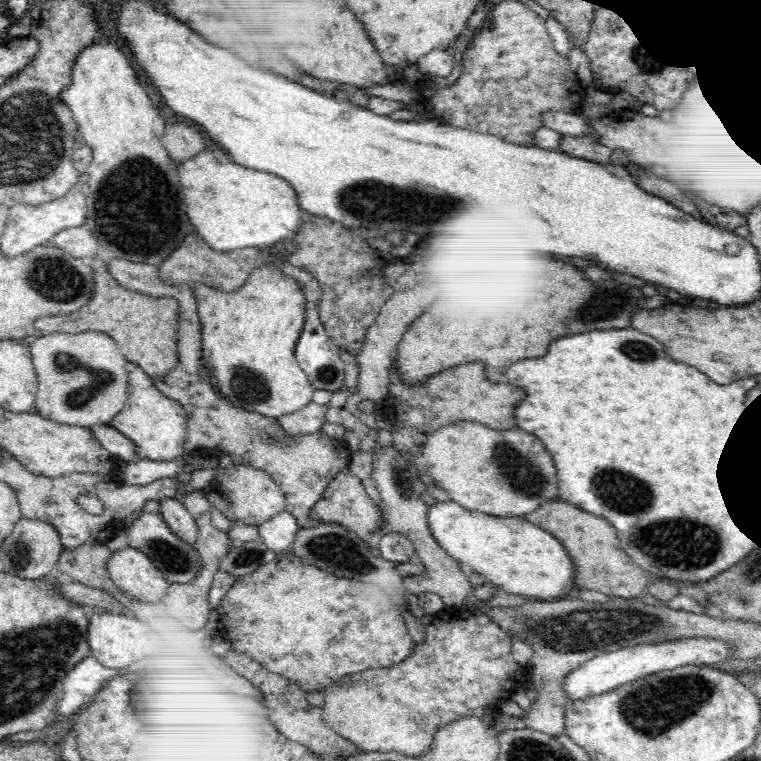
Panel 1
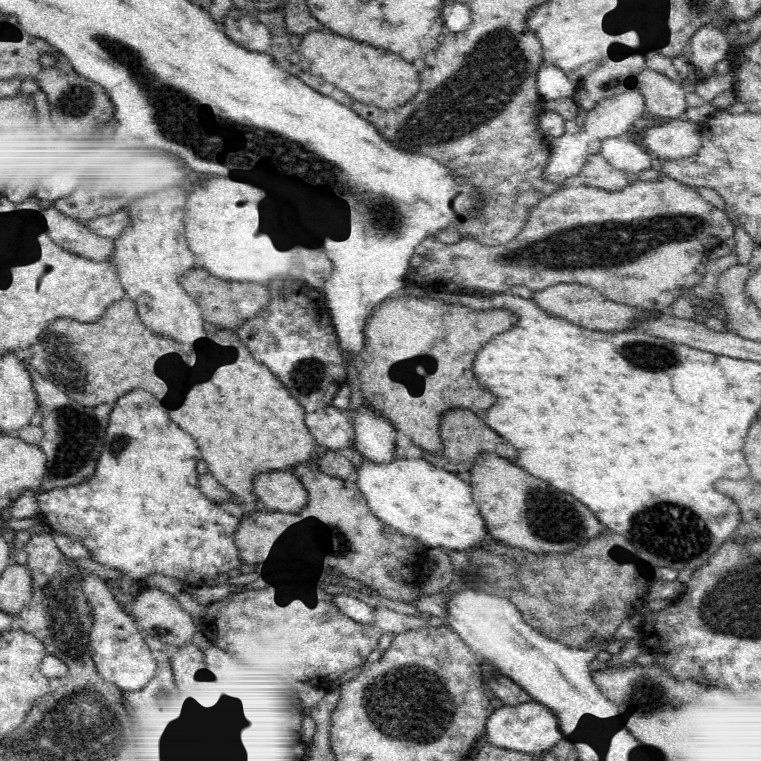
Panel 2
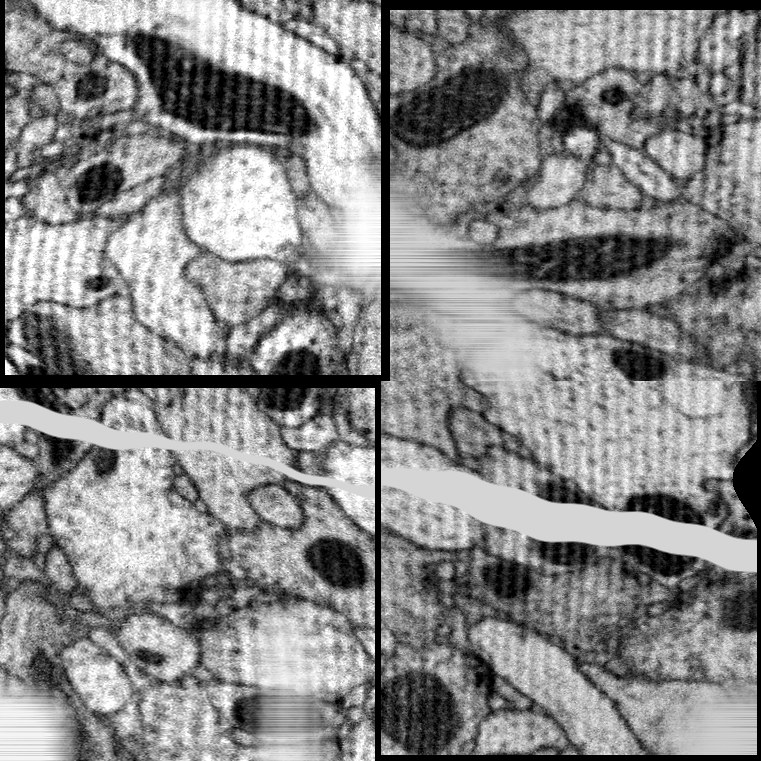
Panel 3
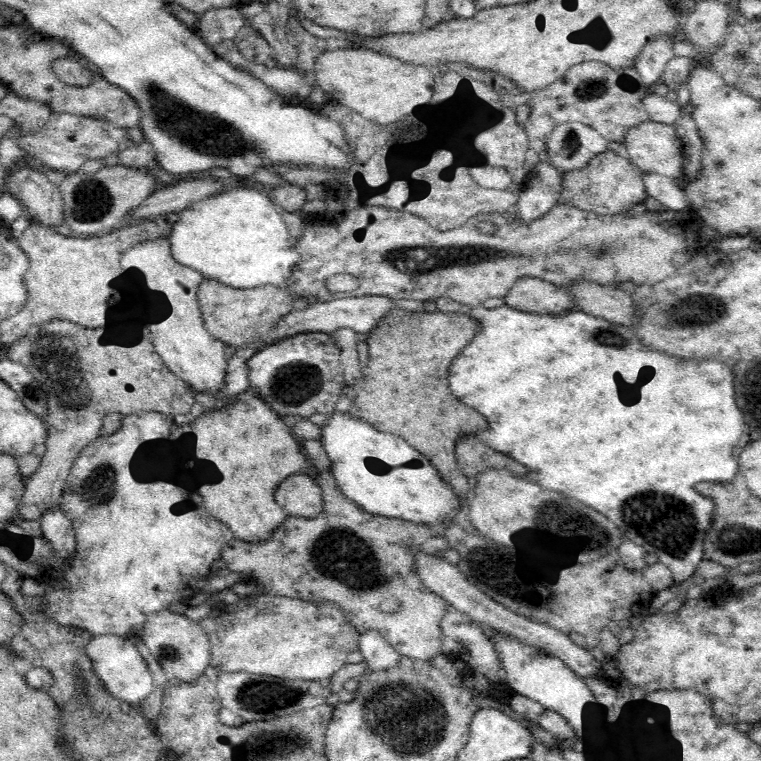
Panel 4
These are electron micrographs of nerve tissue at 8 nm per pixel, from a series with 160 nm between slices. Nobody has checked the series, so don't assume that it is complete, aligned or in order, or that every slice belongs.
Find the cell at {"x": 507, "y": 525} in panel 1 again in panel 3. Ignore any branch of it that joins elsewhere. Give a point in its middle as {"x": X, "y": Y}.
{"x": 395, "y": 494}

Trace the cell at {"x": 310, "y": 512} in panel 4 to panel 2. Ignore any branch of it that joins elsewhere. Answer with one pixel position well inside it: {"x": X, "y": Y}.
{"x": 281, "y": 491}

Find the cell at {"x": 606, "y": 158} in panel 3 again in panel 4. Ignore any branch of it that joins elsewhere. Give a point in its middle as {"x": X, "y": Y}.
{"x": 610, "y": 184}

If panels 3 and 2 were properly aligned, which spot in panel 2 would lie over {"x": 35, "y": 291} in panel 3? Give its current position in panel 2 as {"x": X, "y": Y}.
{"x": 50, "y": 307}

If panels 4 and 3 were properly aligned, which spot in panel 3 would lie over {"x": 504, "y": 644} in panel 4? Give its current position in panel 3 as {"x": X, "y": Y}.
{"x": 505, "y": 649}

